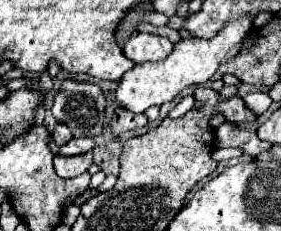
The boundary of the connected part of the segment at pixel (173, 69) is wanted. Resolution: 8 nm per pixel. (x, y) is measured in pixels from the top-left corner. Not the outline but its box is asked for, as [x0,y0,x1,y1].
[116,17,250,113]

